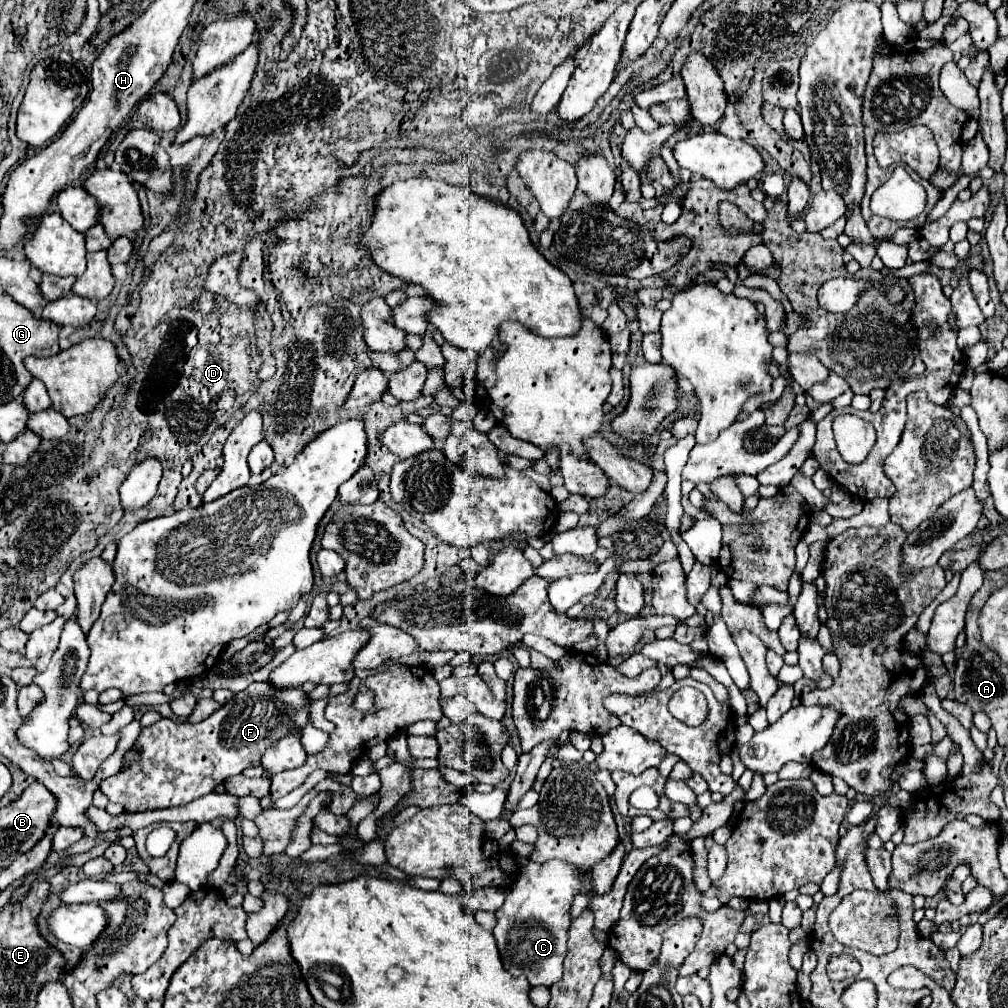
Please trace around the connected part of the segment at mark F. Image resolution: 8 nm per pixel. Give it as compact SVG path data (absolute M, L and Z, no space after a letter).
M270 681L250 683L244 691L236 693L226 705L222 705L218 711L214 711L208 719L200 723L180 725L168 717L162 717L160 721L142 727L138 741L134 745L134 749L138 751L138 759L120 773L104 779L100 783L100 791L106 793L112 803L122 803L126 811L146 811L146 809L186 805L202 795L212 793L218 783L224 783L228 777L242 773L246 767L260 765L262 753L270 745L276 745L282 737L294 731L302 731L308 723L308 715L310 715L310 697L302 687L278 689Z

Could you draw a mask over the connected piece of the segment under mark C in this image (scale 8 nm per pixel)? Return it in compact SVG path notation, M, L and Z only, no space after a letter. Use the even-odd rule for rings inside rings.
M548 861L546 865L528 863L520 871L504 905L496 911L498 923L492 931L496 937L502 963L510 975L514 977L524 975L530 981L530 985L548 985L548 987L562 977L562 961L566 955L566 939L570 927L570 905L572 897L578 891L580 891L580 873L578 869L574 869L574 865L566 865L566 861Z

